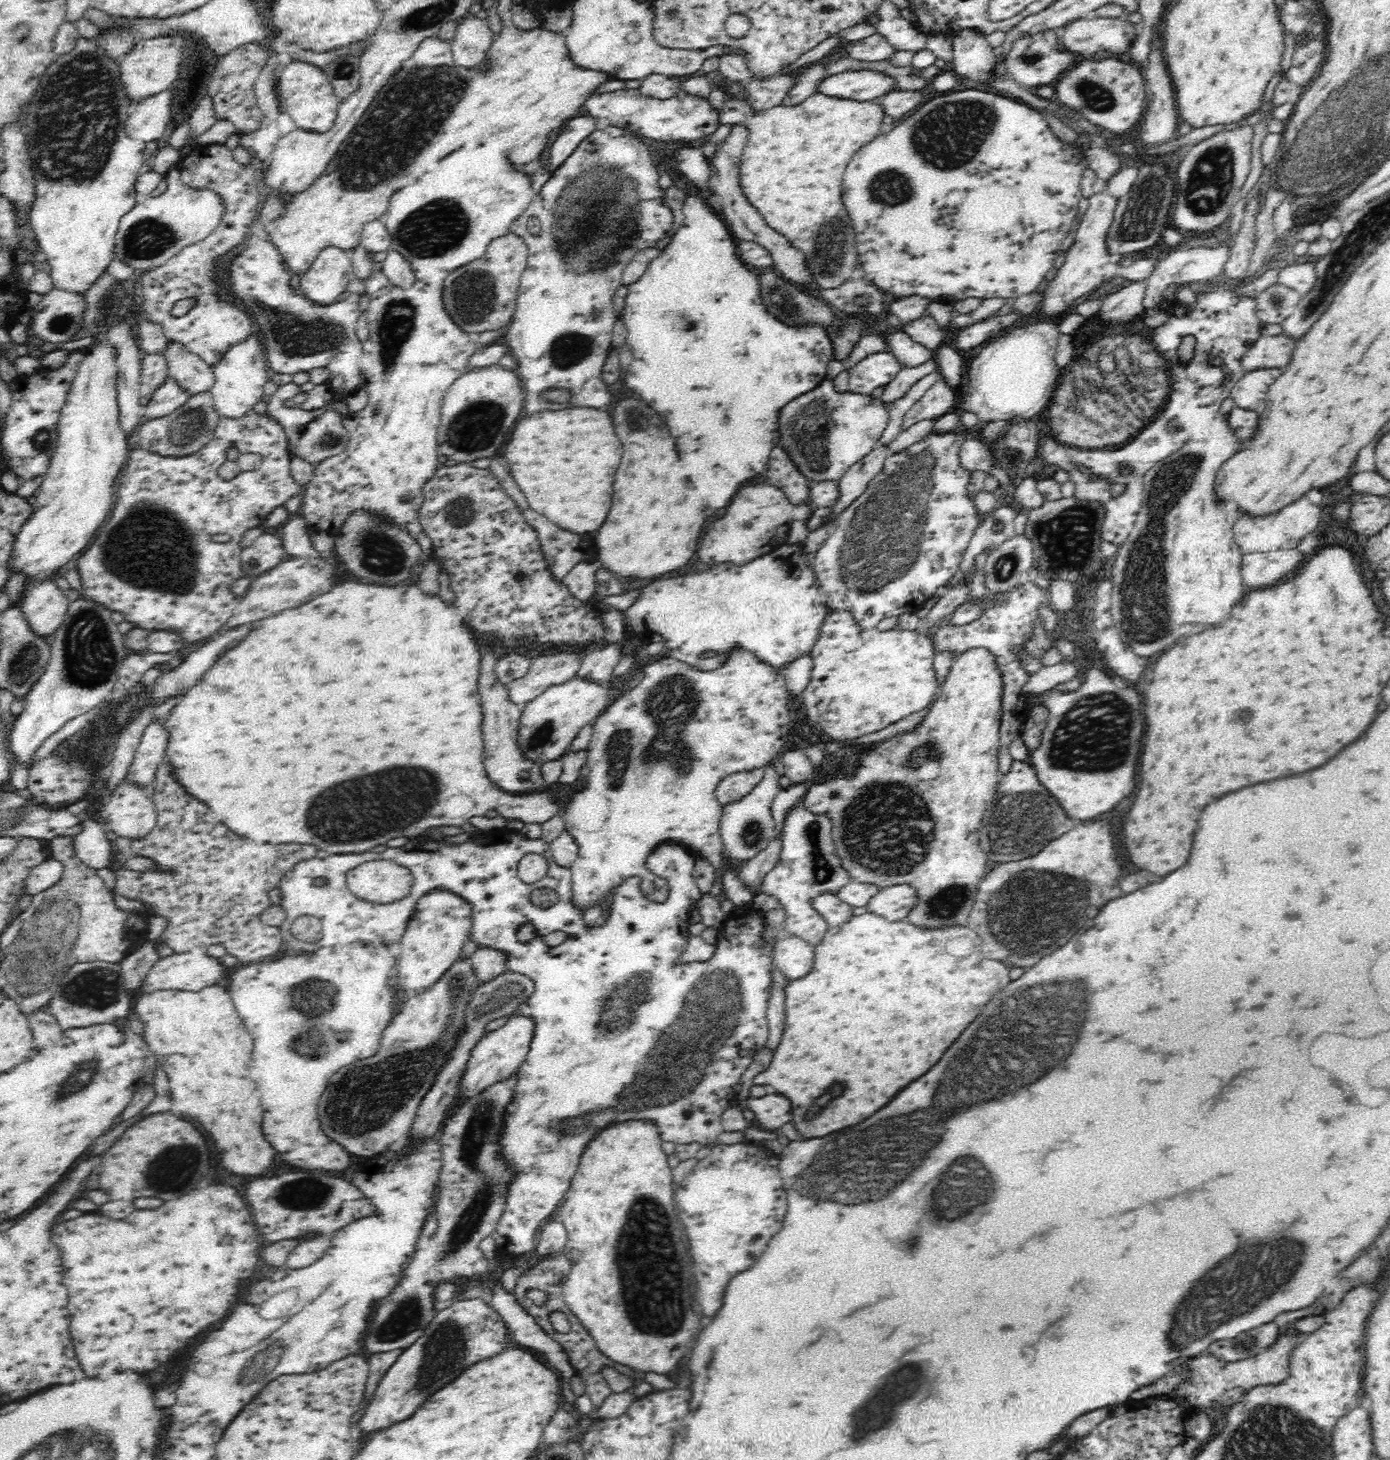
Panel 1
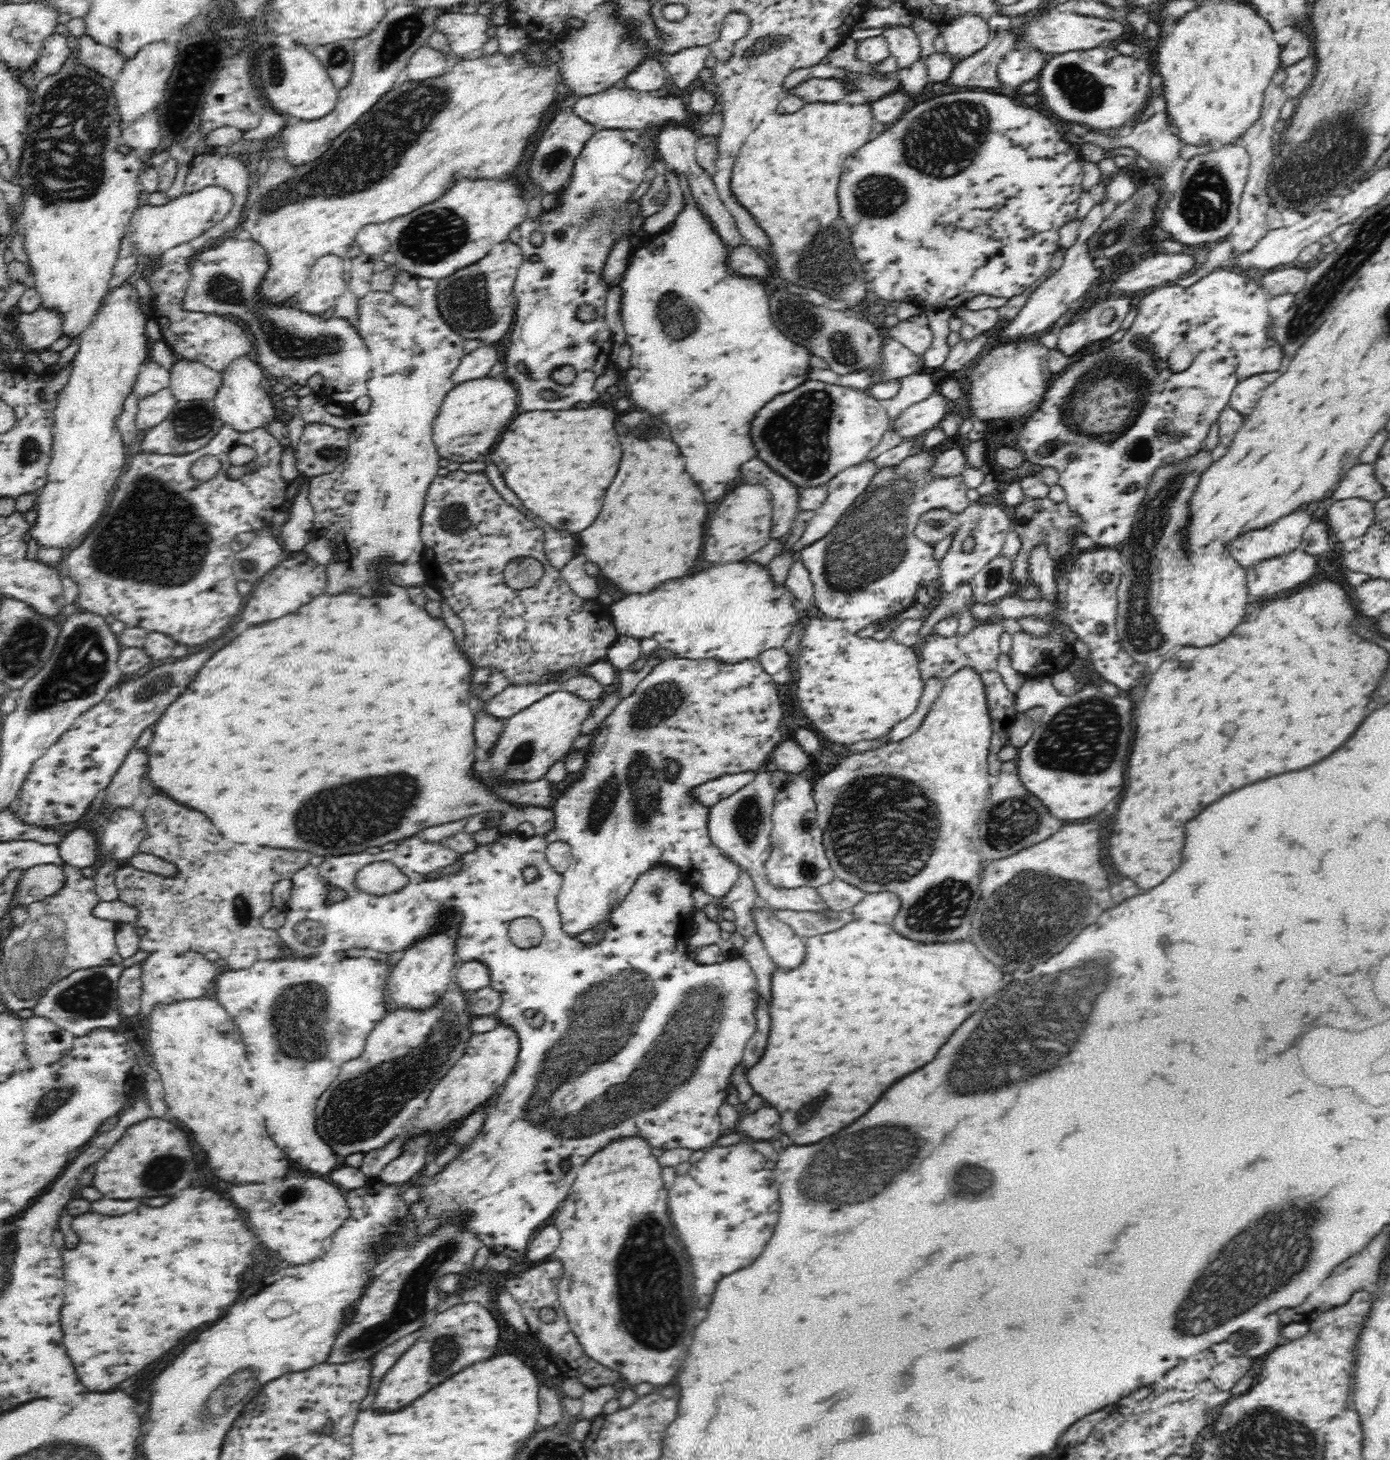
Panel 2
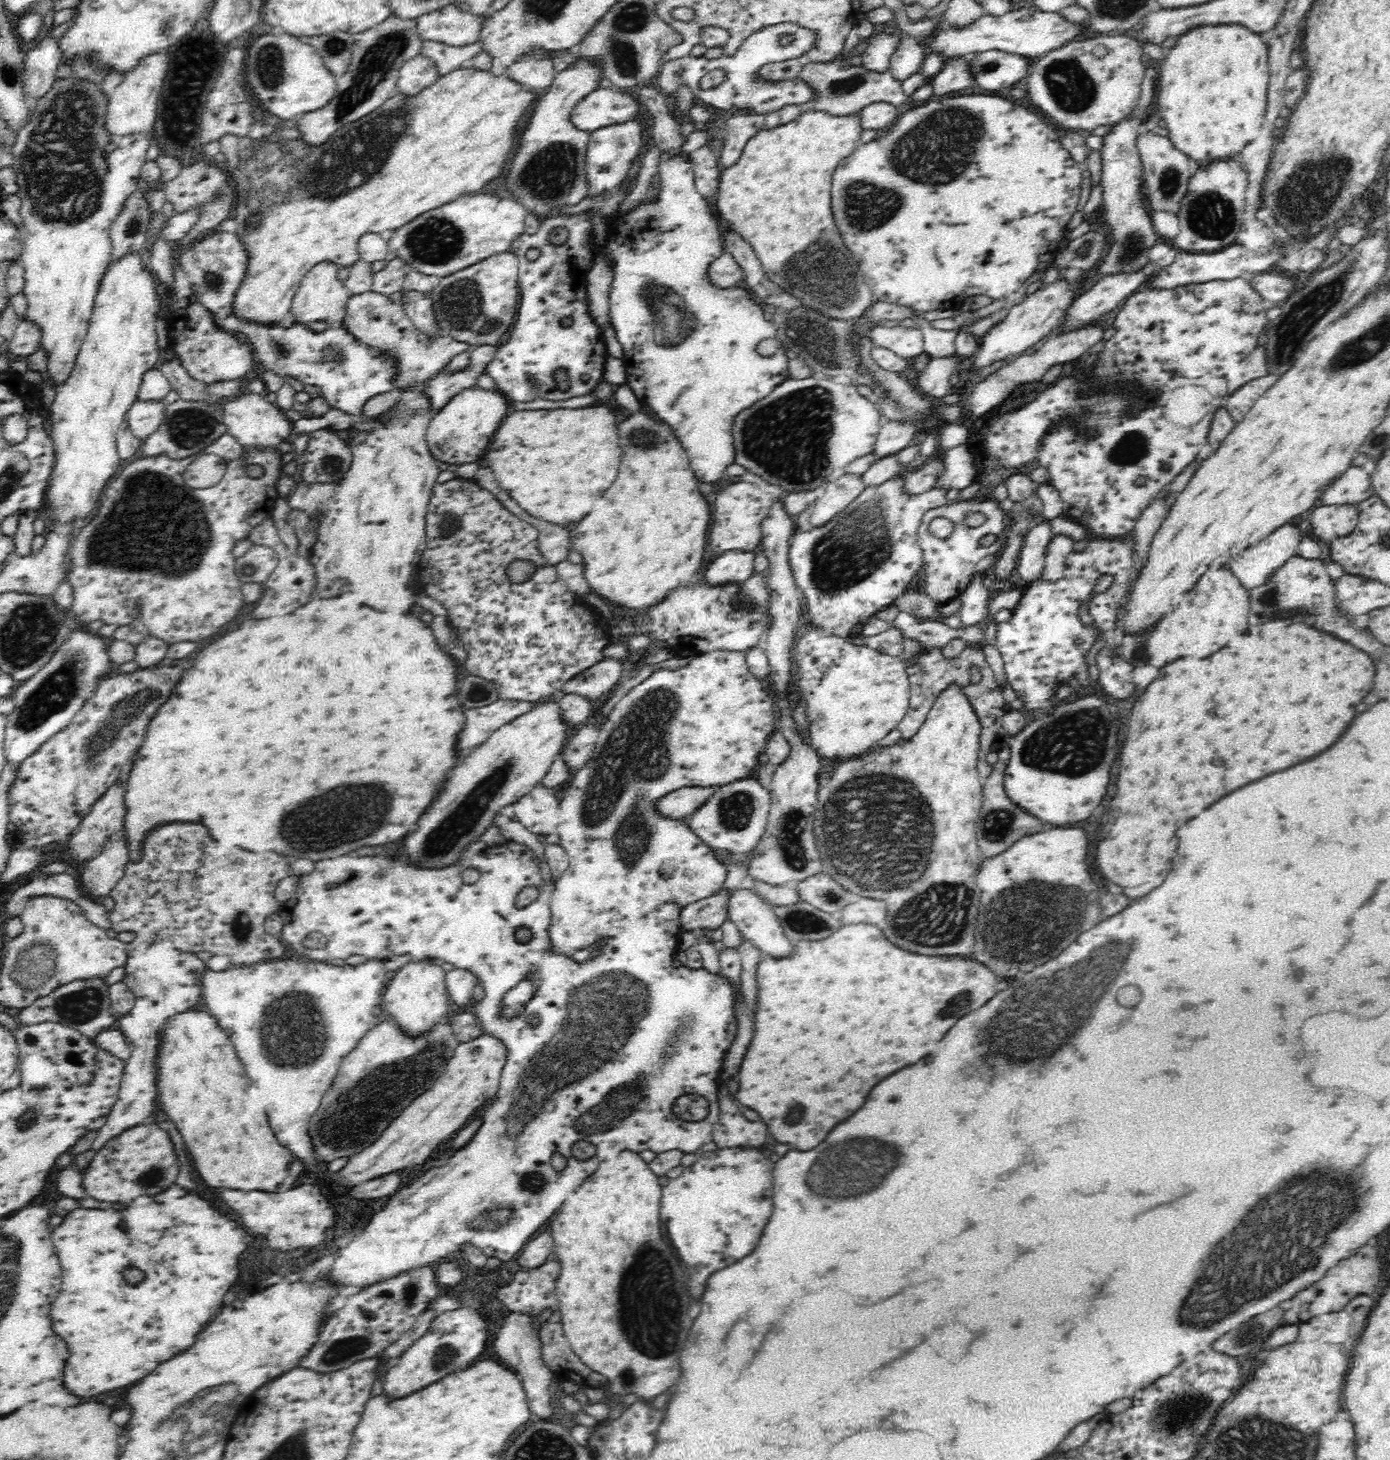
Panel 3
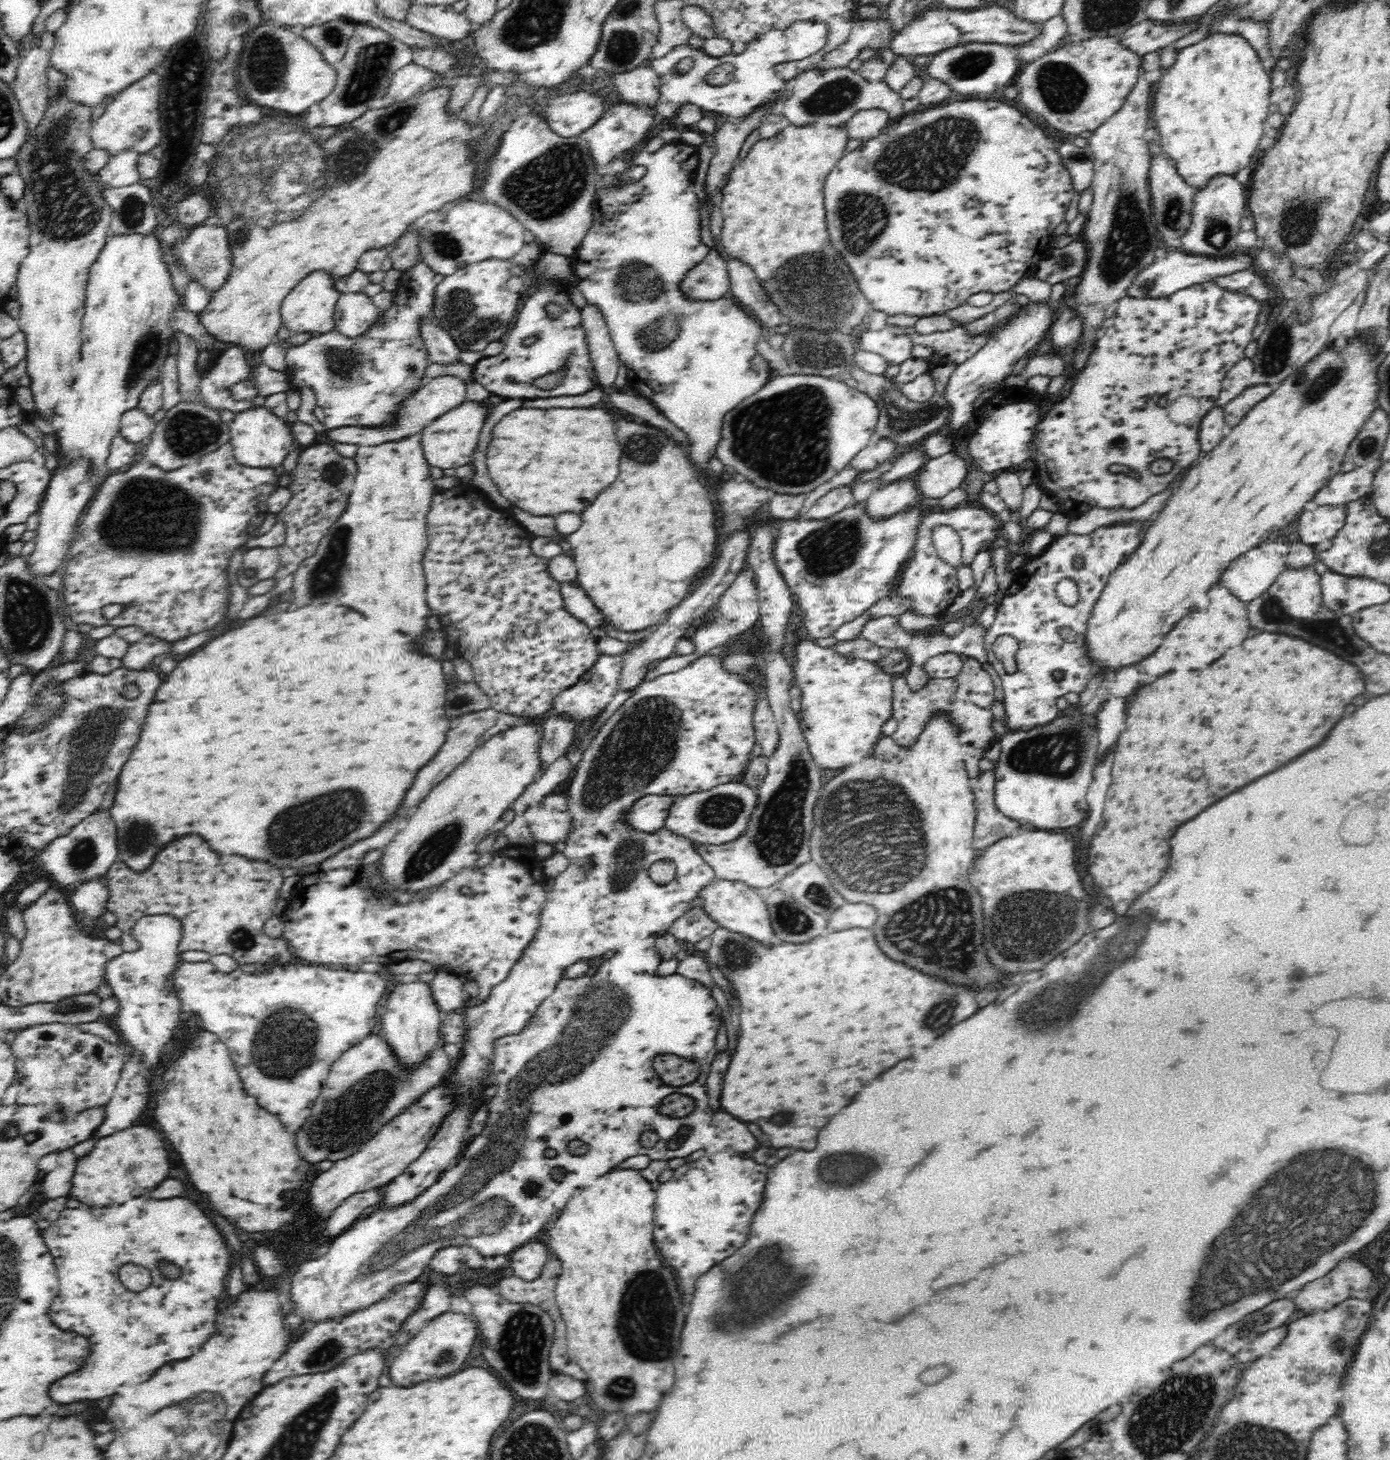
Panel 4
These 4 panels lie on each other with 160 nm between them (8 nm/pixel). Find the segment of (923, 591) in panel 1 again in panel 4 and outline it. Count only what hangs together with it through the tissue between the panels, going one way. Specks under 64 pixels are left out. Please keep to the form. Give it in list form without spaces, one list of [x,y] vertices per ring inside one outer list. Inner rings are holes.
[[[863,501],[830,518],[797,518],[778,524],[774,559],[798,598],[809,636],[816,640],[834,636],[840,626],[892,595],[914,556],[918,529],[928,512],[920,503],[912,503],[892,516],[872,517]]]

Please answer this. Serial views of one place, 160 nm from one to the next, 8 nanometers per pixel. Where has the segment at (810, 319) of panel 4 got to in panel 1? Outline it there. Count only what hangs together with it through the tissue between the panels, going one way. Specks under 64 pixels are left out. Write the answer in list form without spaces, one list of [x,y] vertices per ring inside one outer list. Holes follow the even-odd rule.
[[[818,91],[798,104],[775,106],[757,113],[748,102],[740,102],[738,97],[732,96],[727,98],[720,110],[722,125],[745,126],[749,132],[739,168],[740,186],[746,198],[758,209],[768,226],[786,236],[792,245],[806,255],[819,288],[838,288],[846,279],[858,273],[856,234],[842,204],[842,174],[854,154],[884,130],[882,120],[886,113],[881,103],[838,98]]]

